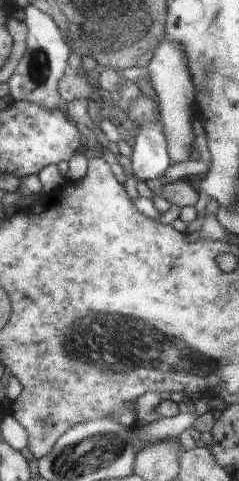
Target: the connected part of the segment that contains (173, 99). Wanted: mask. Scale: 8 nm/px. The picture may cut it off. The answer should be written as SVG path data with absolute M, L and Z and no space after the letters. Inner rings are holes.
M161 42L153 60L147 66L150 72L149 88L154 92L161 107L161 124L166 138L167 152L172 163L186 162L190 158L194 134L190 118L192 117L192 103L194 102L194 84L188 70L188 58L184 54L184 48L178 42Z

